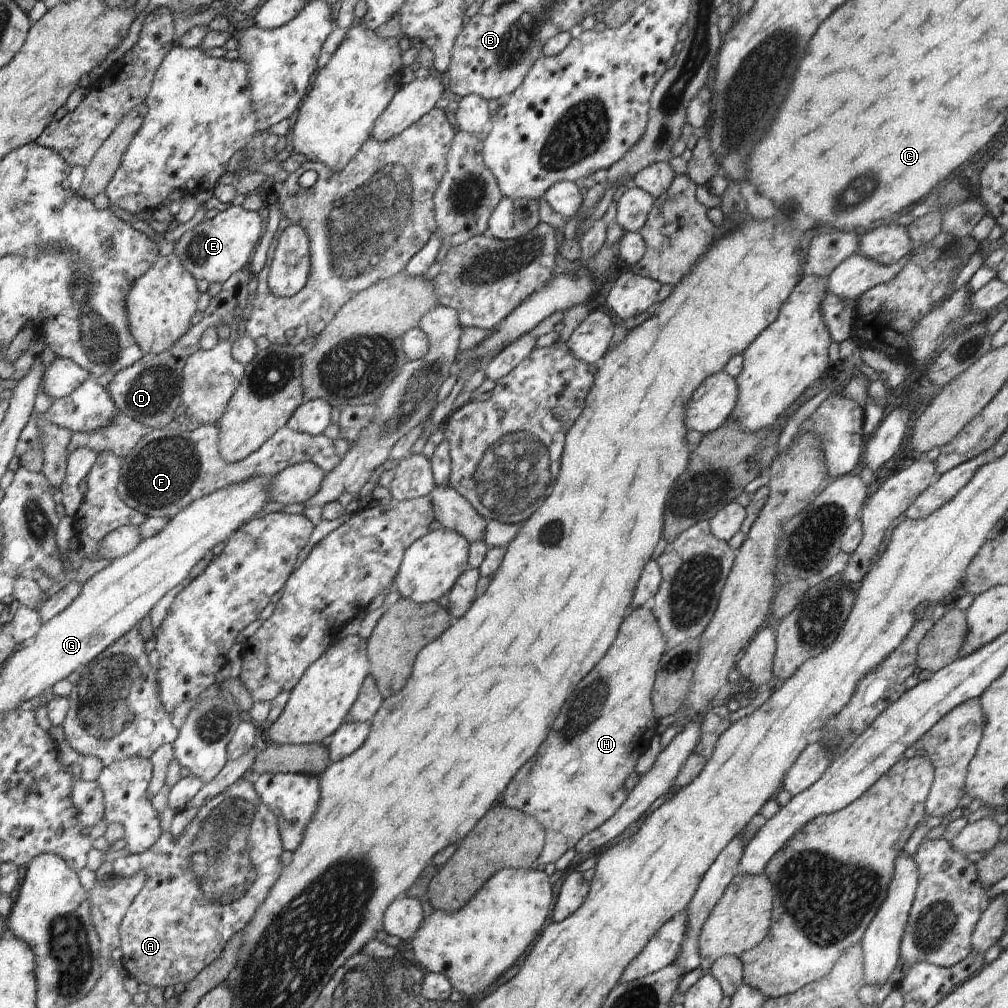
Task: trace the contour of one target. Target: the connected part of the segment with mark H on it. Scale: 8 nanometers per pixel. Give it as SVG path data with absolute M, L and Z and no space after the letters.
M649 605L630 609L608 652L594 670L576 684L564 702L540 750L520 767L506 786L503 801L499 802L530 814L542 824L546 834L545 845L537 860L547 864L550 869L562 854L572 850L585 834L600 828L624 804L627 797L624 782L634 771L638 758L648 750L653 735L657 734L659 722L654 714L651 694L660 659L666 650L664 634Z

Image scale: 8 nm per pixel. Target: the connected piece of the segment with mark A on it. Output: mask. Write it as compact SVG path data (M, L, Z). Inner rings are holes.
M240 778L210 802L205 802L179 835L163 832L146 852L113 860L113 872L118 878L134 876L140 870L148 876L120 924L119 949L123 955L119 963L127 976L138 984L164 989L179 982L192 982L206 966L220 958L230 938L252 920L284 869L281 862L283 852L274 812L256 794L254 784Z

